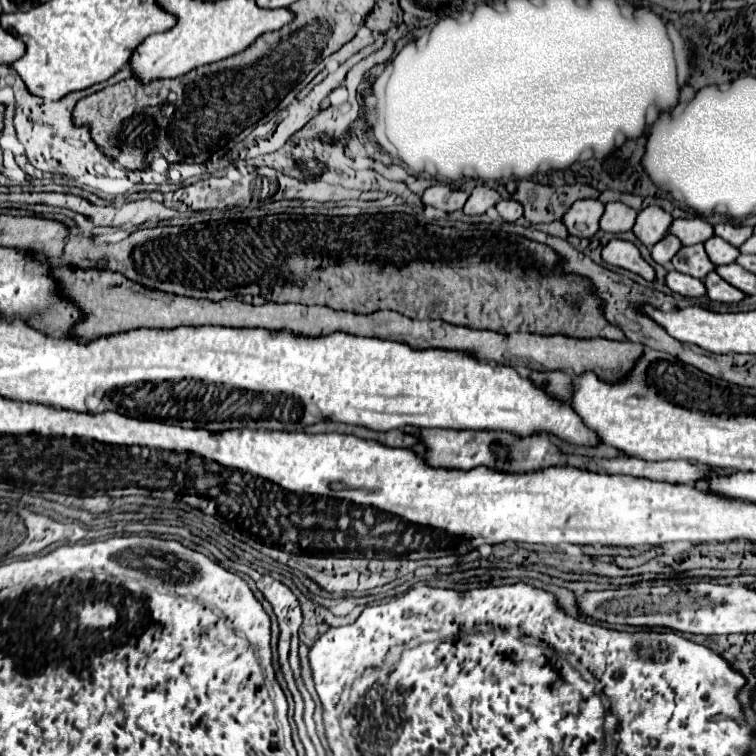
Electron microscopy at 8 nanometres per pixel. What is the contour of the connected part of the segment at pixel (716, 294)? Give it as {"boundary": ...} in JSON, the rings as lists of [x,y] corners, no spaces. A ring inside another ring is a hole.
{"boundary":[[[710,272],[704,280],[706,284],[706,290],[708,290],[708,298],[710,300],[716,300],[716,302],[740,302],[746,298],[744,292],[740,292],[738,288],[732,288],[726,280],[722,280],[716,272]]]}

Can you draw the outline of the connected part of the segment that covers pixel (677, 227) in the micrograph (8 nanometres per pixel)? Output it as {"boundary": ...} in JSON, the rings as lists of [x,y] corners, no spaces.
{"boundary":[[[682,218],[682,220],[672,222],[670,234],[680,238],[684,246],[694,246],[694,244],[700,244],[712,238],[714,226],[702,218]]]}

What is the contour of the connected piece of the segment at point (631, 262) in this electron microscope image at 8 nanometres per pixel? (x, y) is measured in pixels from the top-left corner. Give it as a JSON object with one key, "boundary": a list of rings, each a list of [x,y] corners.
{"boundary":[[[610,240],[610,242],[602,248],[602,260],[608,262],[608,264],[612,264],[612,266],[630,270],[630,272],[642,276],[644,280],[650,280],[650,282],[656,280],[654,268],[642,258],[640,250],[638,250],[632,242]]]}

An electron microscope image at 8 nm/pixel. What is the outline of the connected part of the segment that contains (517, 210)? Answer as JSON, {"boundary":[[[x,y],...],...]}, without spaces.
{"boundary":[[[500,200],[496,204],[496,210],[506,222],[516,222],[522,216],[522,206],[516,200]]]}

